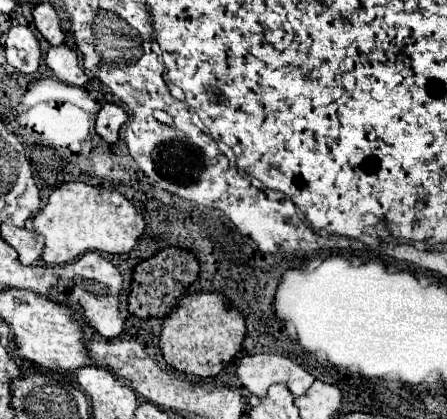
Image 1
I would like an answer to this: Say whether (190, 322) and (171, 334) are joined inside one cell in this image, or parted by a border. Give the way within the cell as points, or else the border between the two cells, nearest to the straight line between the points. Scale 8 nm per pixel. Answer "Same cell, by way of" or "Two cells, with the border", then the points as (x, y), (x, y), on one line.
Same cell, by way of (185, 331)

